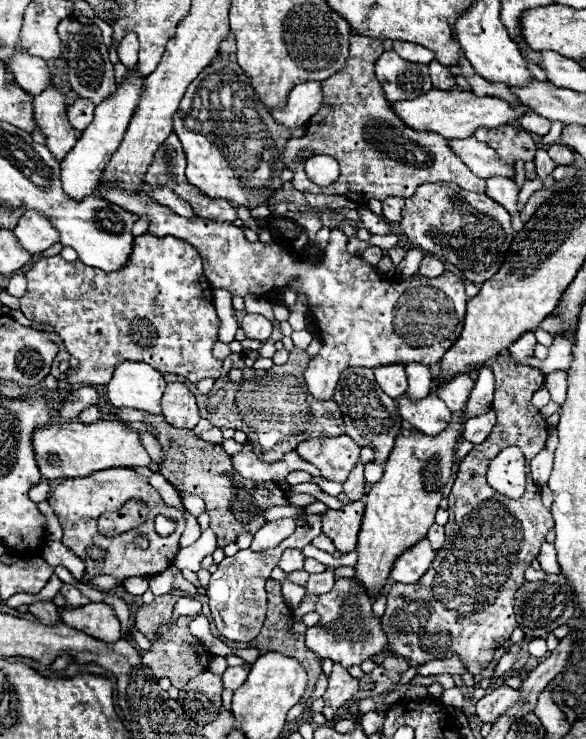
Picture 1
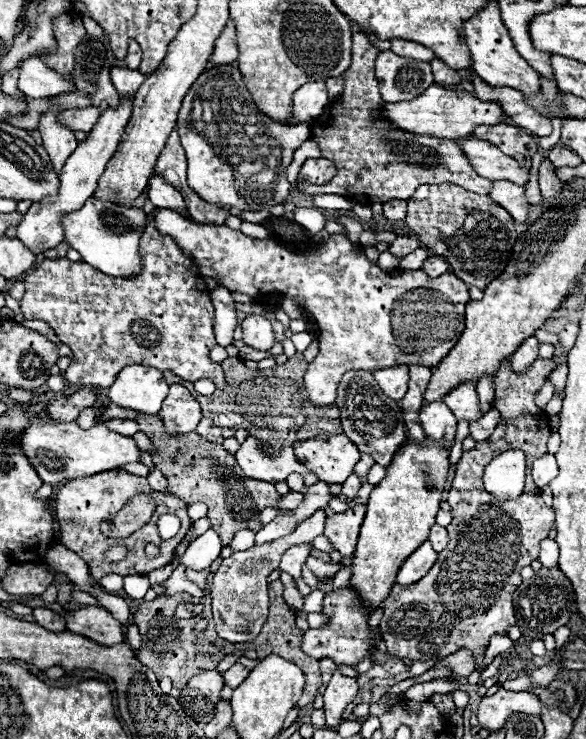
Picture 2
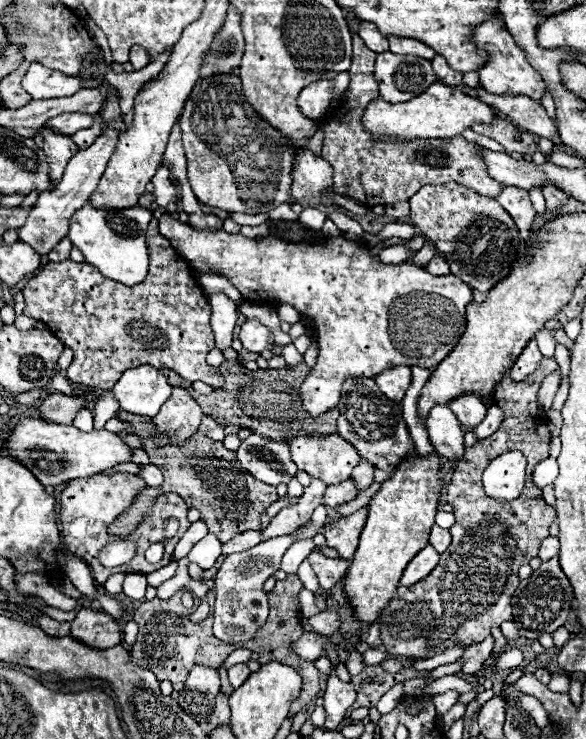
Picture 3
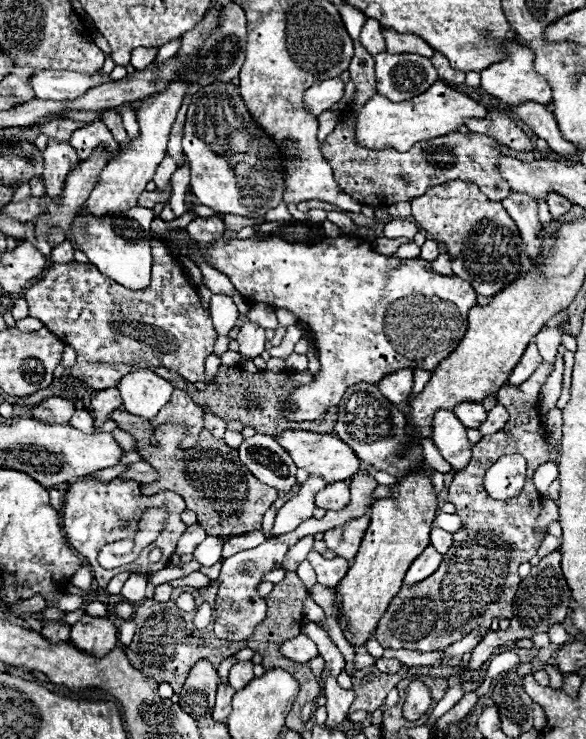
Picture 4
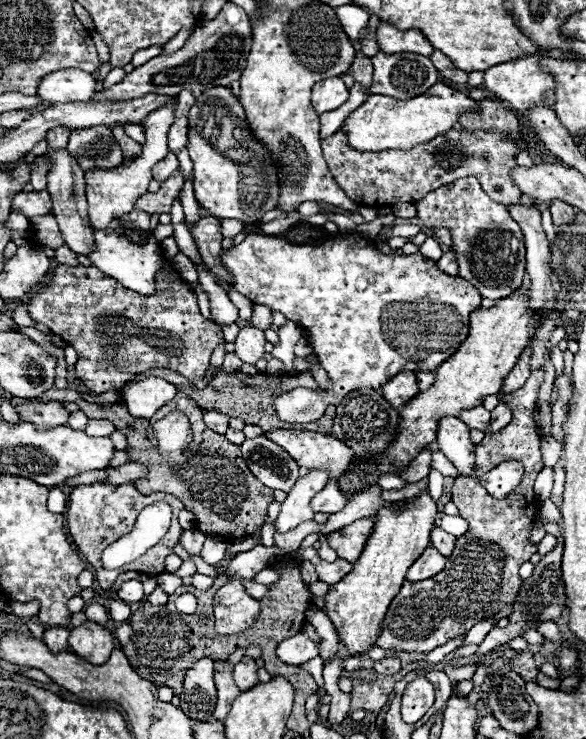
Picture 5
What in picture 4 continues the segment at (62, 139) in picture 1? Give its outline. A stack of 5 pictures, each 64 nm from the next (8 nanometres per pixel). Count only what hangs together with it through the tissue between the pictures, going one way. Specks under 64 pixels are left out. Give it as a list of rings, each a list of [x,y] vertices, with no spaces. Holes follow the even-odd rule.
[[[50,140],[42,154],[44,154],[46,194],[50,198],[60,198],[62,196],[62,186],[68,178],[68,172],[74,170],[74,166],[78,164],[76,150],[68,142]]]

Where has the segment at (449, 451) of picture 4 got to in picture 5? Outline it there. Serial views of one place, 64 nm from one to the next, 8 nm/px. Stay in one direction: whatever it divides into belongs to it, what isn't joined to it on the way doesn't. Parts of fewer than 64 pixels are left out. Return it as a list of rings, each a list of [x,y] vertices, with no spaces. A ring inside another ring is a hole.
[[[446,416],[440,420],[438,448],[460,474],[474,472],[474,442],[470,440],[470,428],[466,428],[458,418]]]

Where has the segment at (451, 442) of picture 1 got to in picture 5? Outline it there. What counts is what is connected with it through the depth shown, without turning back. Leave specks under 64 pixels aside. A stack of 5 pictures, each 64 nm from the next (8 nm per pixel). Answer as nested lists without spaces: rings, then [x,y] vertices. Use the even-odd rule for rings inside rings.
[[[422,492],[418,498],[408,500],[404,510],[398,514],[382,508],[374,520],[374,530],[366,542],[362,556],[344,576],[344,580],[334,584],[326,594],[326,604],[322,610],[336,626],[338,638],[346,646],[348,656],[360,656],[376,644],[382,618],[394,594],[398,594],[402,588],[408,568],[414,564],[418,554],[430,546],[430,532],[434,528],[436,514],[436,502],[428,496],[428,492]]]

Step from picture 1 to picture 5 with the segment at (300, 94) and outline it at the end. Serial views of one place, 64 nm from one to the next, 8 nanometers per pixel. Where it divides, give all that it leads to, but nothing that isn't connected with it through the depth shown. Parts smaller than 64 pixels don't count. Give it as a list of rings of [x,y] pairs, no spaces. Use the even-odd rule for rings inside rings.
[[[340,76],[322,80],[316,88],[312,88],[312,104],[318,108],[318,114],[340,108],[348,100],[348,96],[350,92]]]

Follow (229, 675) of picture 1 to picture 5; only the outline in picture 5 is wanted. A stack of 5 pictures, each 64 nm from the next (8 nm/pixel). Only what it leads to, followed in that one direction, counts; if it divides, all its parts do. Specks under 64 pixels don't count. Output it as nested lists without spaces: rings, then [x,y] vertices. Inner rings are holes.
[[[242,658],[242,662],[238,662],[234,666],[234,680],[238,684],[240,690],[248,690],[250,686],[258,684],[258,666],[254,658]]]

